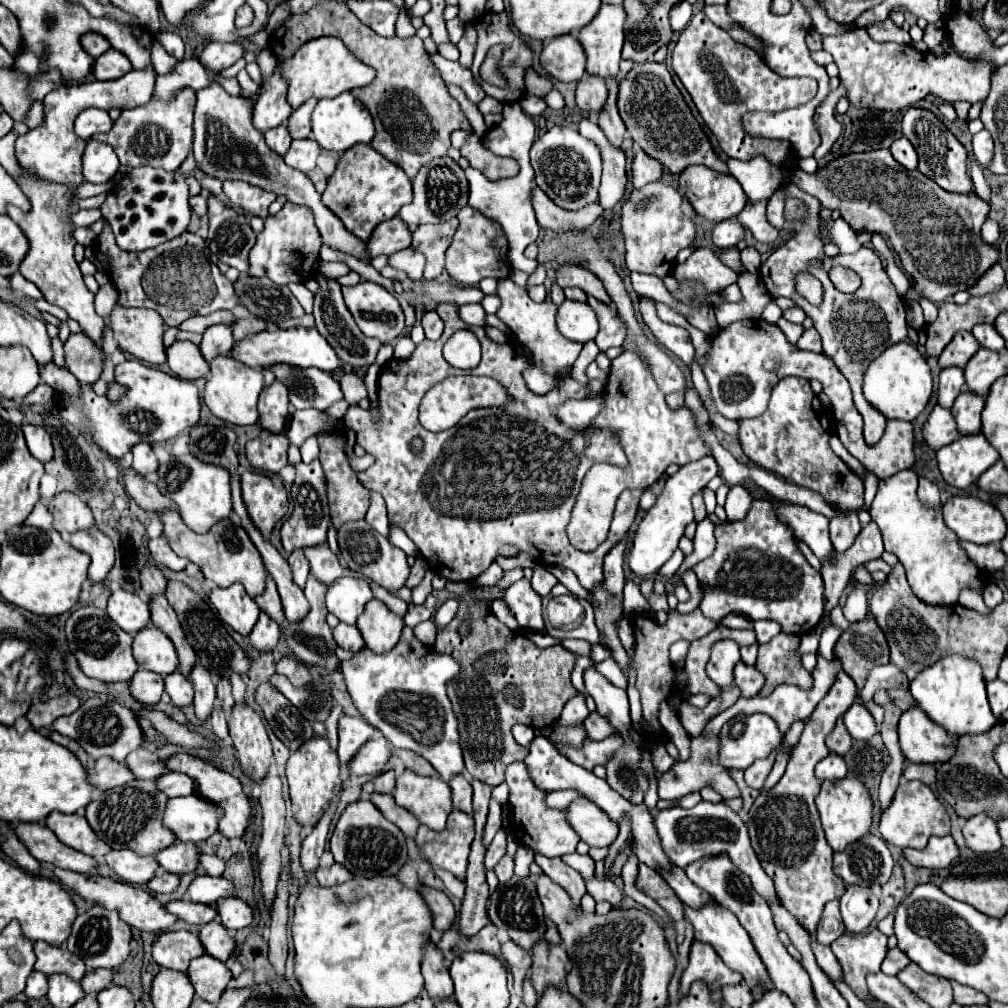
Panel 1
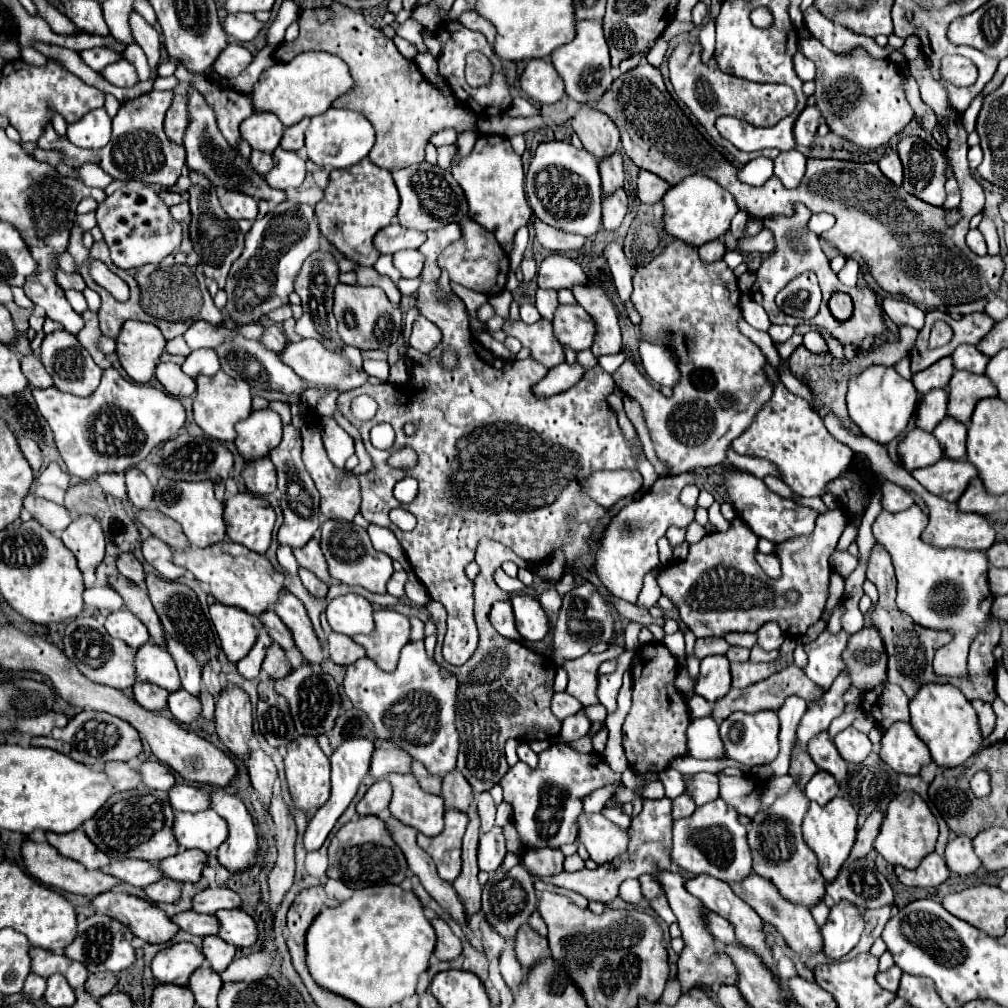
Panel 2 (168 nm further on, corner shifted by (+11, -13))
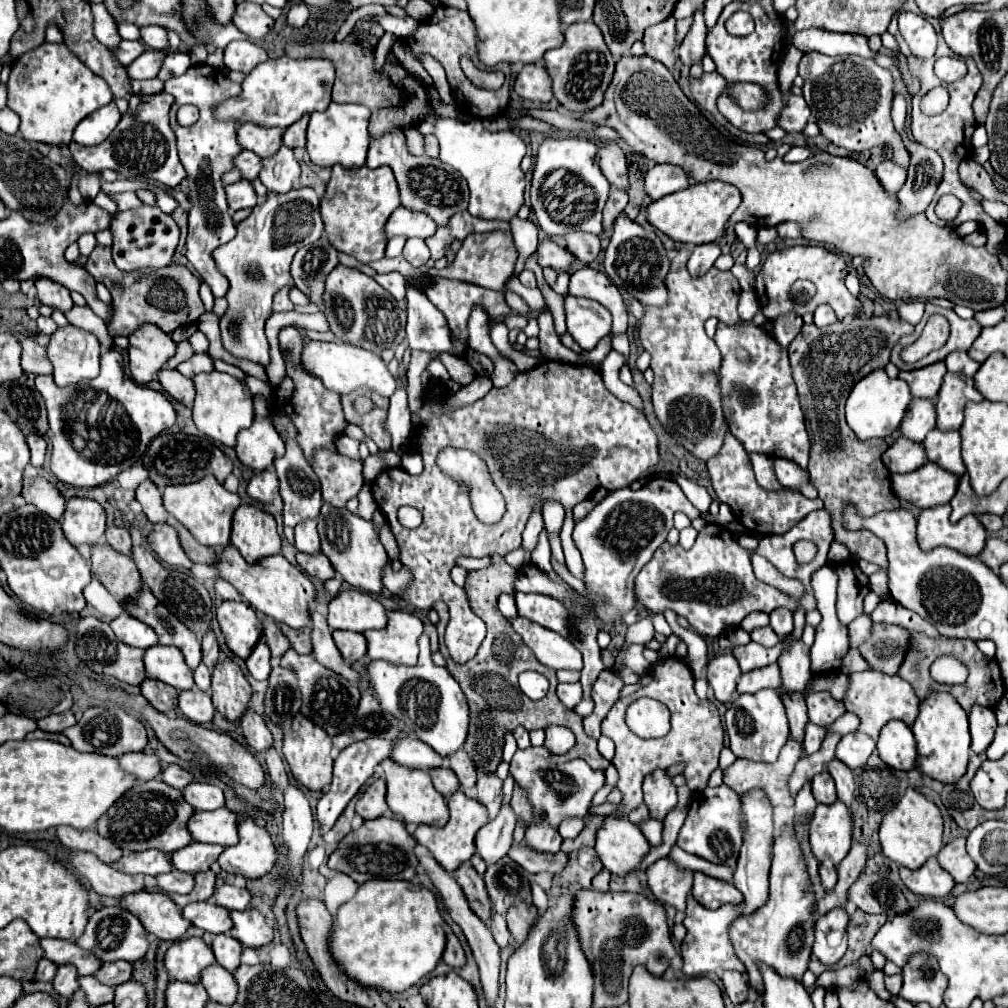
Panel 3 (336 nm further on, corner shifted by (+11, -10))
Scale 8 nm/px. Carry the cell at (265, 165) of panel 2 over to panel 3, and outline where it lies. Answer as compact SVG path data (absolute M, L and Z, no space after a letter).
M241 150L241 154L233 160L233 166L239 168L243 180L255 180L261 170L261 158L249 150Z

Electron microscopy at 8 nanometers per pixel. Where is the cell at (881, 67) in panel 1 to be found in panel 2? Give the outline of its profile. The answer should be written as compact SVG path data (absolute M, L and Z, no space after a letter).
M813 37L803 39L799 43L799 51L817 67L817 107L833 133L849 139L857 147L877 149L903 131L903 127L913 119L915 113L903 87L905 77L895 61L875 59L863 49L855 49L849 55L835 55Z

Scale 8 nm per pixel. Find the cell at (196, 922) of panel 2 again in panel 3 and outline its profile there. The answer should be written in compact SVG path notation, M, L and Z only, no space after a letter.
M193 902L183 908L183 916L191 920L193 926L203 928L211 934L227 934L233 928L229 910L213 902Z

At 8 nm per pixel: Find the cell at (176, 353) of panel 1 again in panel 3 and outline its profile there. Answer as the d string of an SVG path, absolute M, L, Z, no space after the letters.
M163 368L161 372L159 372L159 382L161 382L161 386L163 386L163 390L169 394L169 396L173 396L175 400L179 400L181 404L185 404L185 406L193 406L193 400L195 400L195 386L193 386L193 382L187 378L187 376L183 376L181 372L177 372L177 370L167 370L167 368Z

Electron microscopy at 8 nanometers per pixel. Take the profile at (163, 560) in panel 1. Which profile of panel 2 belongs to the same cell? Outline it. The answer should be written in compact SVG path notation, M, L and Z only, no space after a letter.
M149 537L143 541L143 557L155 567L167 581L177 581L185 575L185 569L171 563L171 547L157 537Z

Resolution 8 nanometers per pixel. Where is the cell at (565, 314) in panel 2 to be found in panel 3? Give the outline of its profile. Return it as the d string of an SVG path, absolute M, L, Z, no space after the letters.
M565 298L567 332L581 346L581 350L593 350L597 342L611 334L611 314L599 302L589 298Z

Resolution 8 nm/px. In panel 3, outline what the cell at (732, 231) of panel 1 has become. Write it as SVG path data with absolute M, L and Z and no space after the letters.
M709 242L709 244L699 244L693 248L691 256L689 256L689 262L687 262L687 270L693 278L705 274L713 262L719 258L721 250L719 250L719 244L717 242Z

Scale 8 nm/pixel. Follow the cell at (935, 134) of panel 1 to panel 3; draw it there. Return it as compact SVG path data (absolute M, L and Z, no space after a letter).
M905 140L905 146L911 152L911 166L907 170L905 186L897 192L899 220L909 220L911 216L925 212L943 178L943 160L935 150L911 140Z

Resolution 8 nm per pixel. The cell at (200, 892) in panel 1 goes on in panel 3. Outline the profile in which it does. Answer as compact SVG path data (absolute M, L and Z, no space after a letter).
M223 884L215 892L215 902L219 906L227 908L227 910L239 910L239 912L243 912L243 910L251 908L251 894L245 888Z

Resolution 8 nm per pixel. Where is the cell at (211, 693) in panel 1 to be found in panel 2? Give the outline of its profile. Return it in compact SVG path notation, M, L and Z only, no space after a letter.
M167 639L167 651L173 655L177 671L181 675L181 687L199 697L201 693L201 667L199 663L193 659L193 655L189 655L189 651L185 651L185 647L181 647L181 643Z

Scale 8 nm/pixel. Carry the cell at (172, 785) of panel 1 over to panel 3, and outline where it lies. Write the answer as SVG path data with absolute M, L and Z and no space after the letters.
M193 782L183 790L185 800L193 804L195 810L217 810L225 806L223 790L217 784L207 784L207 782Z

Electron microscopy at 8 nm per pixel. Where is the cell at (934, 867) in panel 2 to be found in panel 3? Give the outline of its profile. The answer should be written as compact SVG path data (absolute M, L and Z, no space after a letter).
M929 858L921 870L899 868L899 874L911 892L927 898L943 898L955 886L953 878L937 864L937 858Z

